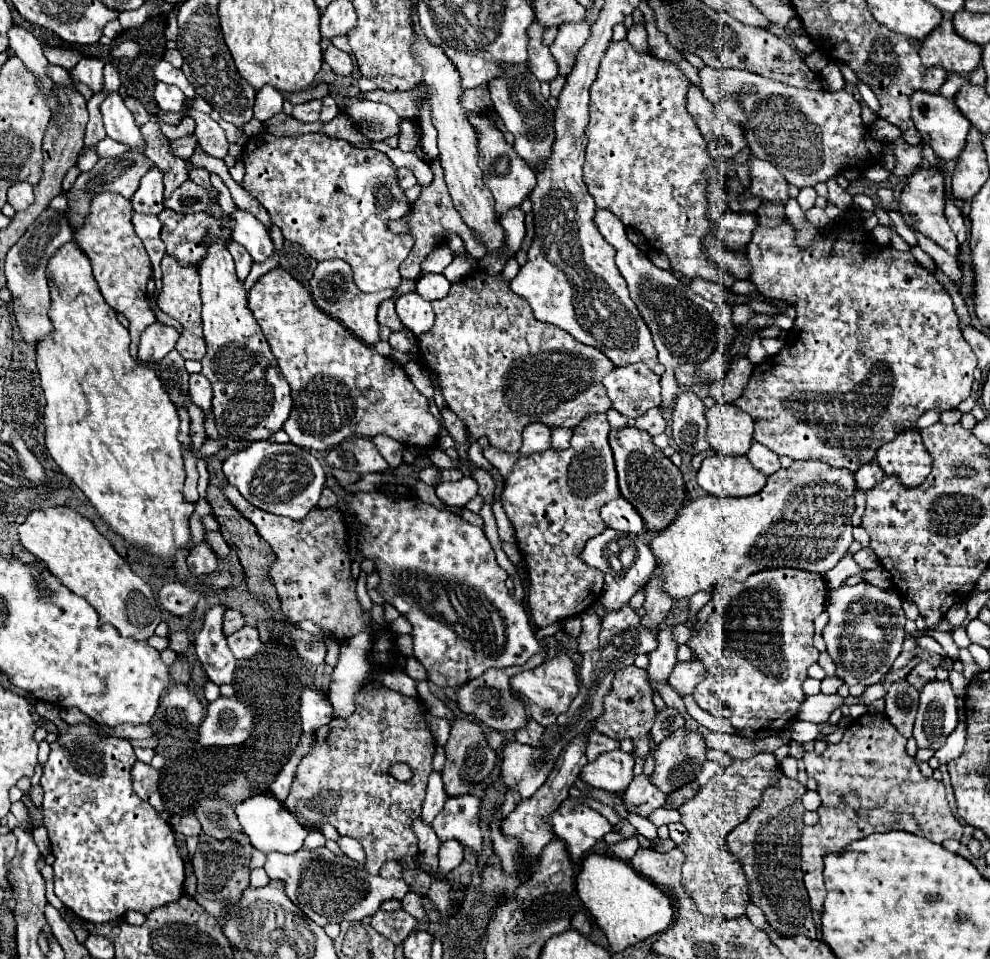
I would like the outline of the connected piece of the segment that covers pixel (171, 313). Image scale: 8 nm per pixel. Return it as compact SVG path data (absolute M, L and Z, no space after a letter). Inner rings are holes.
M166 255L162 259L162 291L156 295L156 303L168 317L174 317L182 325L182 333L176 341L176 351L184 359L202 359L202 355L206 353L206 343L202 339L202 319L200 319L202 301L200 301L200 279L196 267L194 265L182 267L176 259L170 259L170 255Z

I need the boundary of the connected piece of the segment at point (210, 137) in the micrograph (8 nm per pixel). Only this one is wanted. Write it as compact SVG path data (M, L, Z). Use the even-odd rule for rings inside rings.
M192 105L188 107L186 111L188 117L194 119L196 123L196 139L198 139L198 145L212 157L218 157L222 159L226 153L228 153L228 141L224 137L224 129L206 113L200 113L196 111Z

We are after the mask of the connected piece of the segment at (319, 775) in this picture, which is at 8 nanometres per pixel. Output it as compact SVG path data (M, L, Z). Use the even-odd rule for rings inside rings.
M362 687L362 689L356 693L354 703L356 703L356 711L350 715L350 719L348 719L346 723L342 723L342 725L330 723L330 725L320 727L320 729L316 731L316 745L314 745L312 753L308 753L308 755L300 761L300 765L298 765L298 769L296 769L296 775L294 775L294 781L292 781L292 787L290 787L290 795L288 795L286 801L284 801L284 807L286 807L286 809L298 819L298 823L300 823L302 827L306 827L306 829L320 829L322 825L332 825L340 835L348 835L348 837L360 841L362 847L364 847L364 851L366 851L366 865L364 865L364 867L366 867L366 871L370 871L370 873L376 875L378 869L380 869L386 861L394 861L394 859L400 859L400 857L404 857L404 855L418 855L418 839L416 839L416 835L414 835L414 831L412 831L412 821L418 819L420 807L422 807L424 797L426 797L426 783L428 783L428 777L430 777L430 773L432 773L432 755L434 755L436 741L434 741L434 737L432 737L432 733L430 733L430 729L428 729L428 711L426 711L426 707L424 707L424 703L422 703L420 699L414 699L414 697L410 699L410 697L400 695L400 693L396 693L396 691L390 691L390 689L386 689L386 687L380 687L380 689ZM394 763L406 763L406 765L410 765L412 771L414 771L412 781L400 783L400 781L396 781L394 777L390 777L390 775L388 775L388 769L390 769L390 765L394 765Z

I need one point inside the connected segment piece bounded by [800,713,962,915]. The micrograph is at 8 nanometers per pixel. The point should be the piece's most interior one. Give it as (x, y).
(868, 784)

